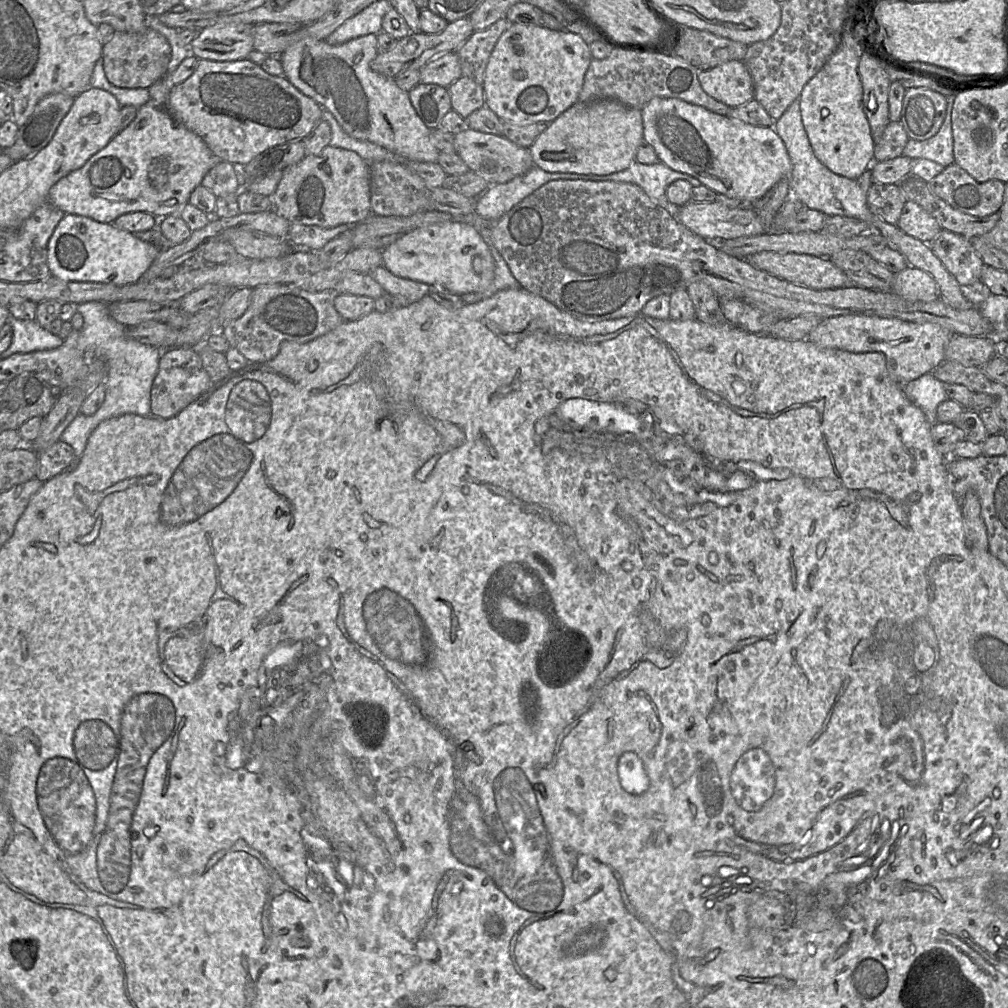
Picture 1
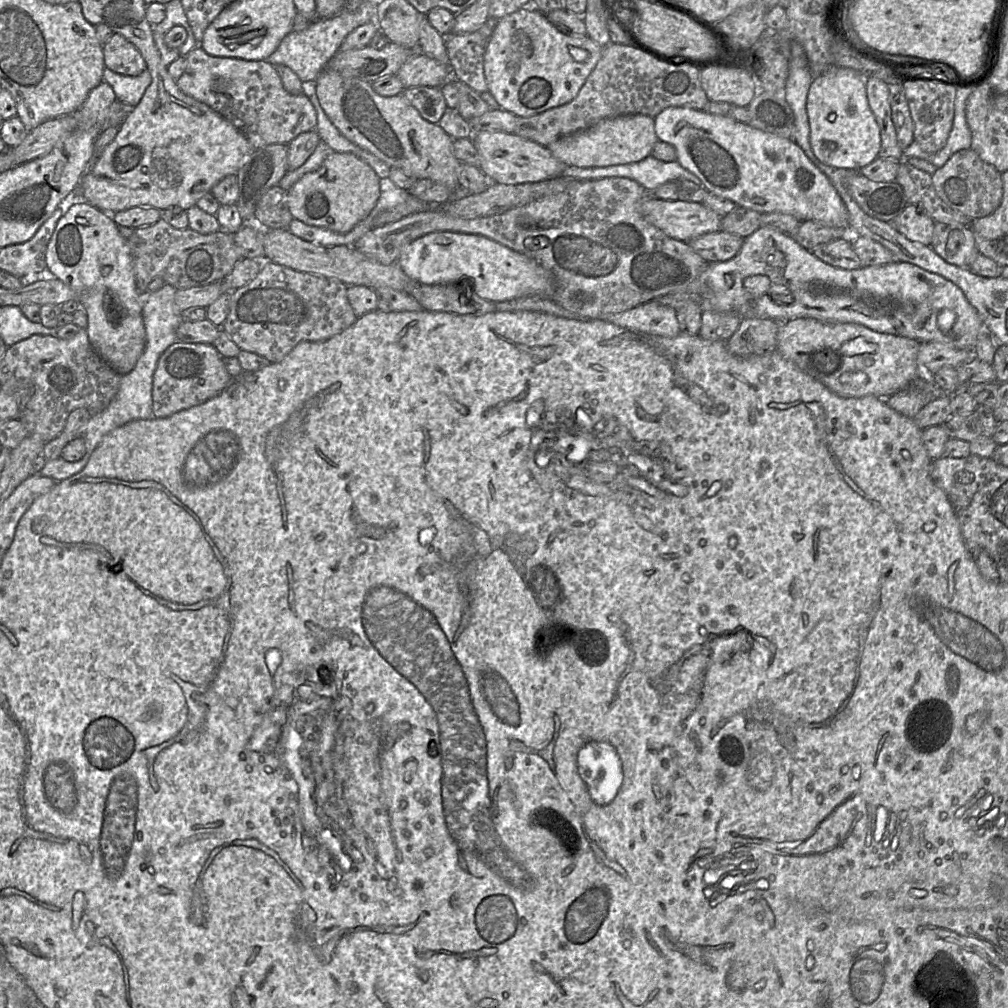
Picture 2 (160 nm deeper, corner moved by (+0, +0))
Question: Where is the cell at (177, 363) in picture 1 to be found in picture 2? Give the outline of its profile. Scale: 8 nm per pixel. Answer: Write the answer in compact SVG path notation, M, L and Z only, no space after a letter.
M180 343L169 346L160 356L153 375L152 418L166 418L182 410L200 405L217 396L231 380L223 358L212 344Z

